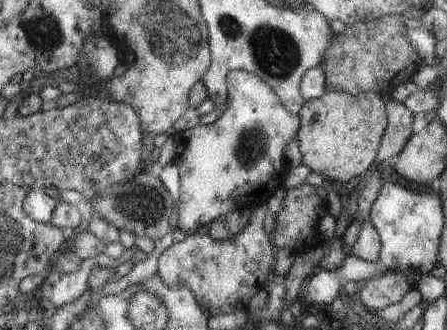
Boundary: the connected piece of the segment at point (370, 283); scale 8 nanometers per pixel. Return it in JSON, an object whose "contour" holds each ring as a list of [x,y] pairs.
{"contour":[[[384,273],[376,279],[366,279],[357,283],[353,299],[357,303],[365,305],[370,311],[377,311],[393,303],[398,303],[412,290],[406,283],[404,275],[396,273]]]}

